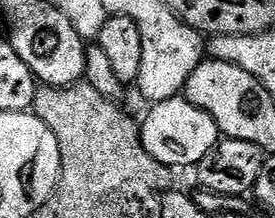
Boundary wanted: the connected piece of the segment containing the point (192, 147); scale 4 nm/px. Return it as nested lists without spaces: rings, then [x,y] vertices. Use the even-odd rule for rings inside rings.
[[[184,97],[160,101],[149,108],[146,120],[141,120],[140,130],[144,149],[165,167],[197,168],[199,161],[218,144],[220,132],[216,121],[204,109],[187,101]]]

